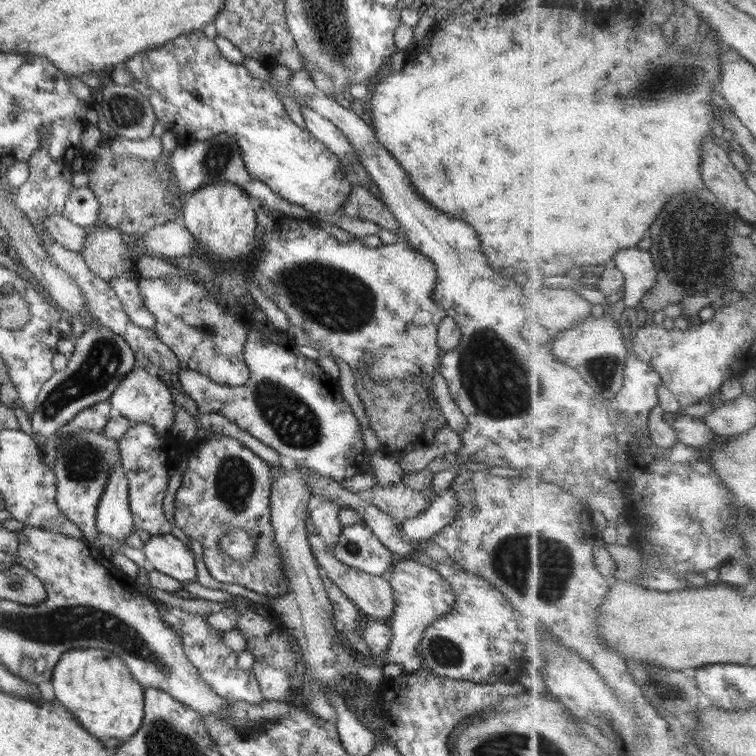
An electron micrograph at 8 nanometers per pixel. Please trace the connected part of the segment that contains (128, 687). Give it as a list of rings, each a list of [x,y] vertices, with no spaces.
[[[74,648],[61,657],[51,678],[54,698],[92,736],[116,738],[124,742],[142,727],[143,685],[130,674],[126,663],[114,652],[100,648]]]

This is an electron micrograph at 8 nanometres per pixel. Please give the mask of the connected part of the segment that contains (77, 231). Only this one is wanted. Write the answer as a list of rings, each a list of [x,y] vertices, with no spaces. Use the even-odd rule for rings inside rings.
[[[61,215],[47,216],[43,226],[50,237],[63,248],[78,254],[84,249],[88,230],[77,226]]]

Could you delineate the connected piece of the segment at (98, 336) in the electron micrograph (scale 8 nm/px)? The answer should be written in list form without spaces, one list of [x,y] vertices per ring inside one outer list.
[[[106,326],[86,328],[73,343],[76,350],[68,356],[65,370],[56,371],[36,397],[36,409],[30,416],[34,440],[39,435],[48,438],[56,434],[58,428],[66,426],[78,412],[108,400],[120,381],[136,367],[137,360],[131,347]]]

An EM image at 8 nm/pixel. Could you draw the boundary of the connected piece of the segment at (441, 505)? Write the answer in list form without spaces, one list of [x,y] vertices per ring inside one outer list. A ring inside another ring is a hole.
[[[449,488],[436,493],[434,501],[420,515],[404,520],[400,524],[400,533],[404,539],[414,544],[420,540],[428,540],[450,524],[456,512],[458,512],[458,499]]]

